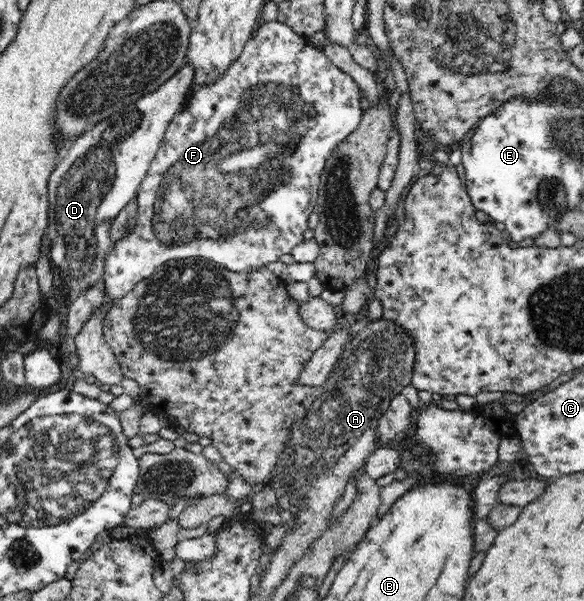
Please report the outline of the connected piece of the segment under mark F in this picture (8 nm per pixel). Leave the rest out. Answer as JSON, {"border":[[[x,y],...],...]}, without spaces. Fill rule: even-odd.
{"border":[[[277,19],[260,22],[254,29],[252,38],[247,42],[238,61],[215,84],[200,86],[184,101],[182,109],[172,118],[168,125],[162,145],[158,148],[146,177],[139,185],[136,195],[136,225],[126,233],[114,237],[112,249],[106,257],[103,283],[105,286],[104,302],[120,301],[129,291],[144,279],[150,278],[157,268],[171,260],[206,259],[223,266],[232,272],[254,272],[280,257],[290,254],[303,240],[304,231],[308,229],[308,219],[315,211],[319,198],[319,185],[322,172],[331,153],[359,125],[365,110],[360,100],[365,91],[325,54],[314,48],[307,37],[296,33],[291,27]]]}

